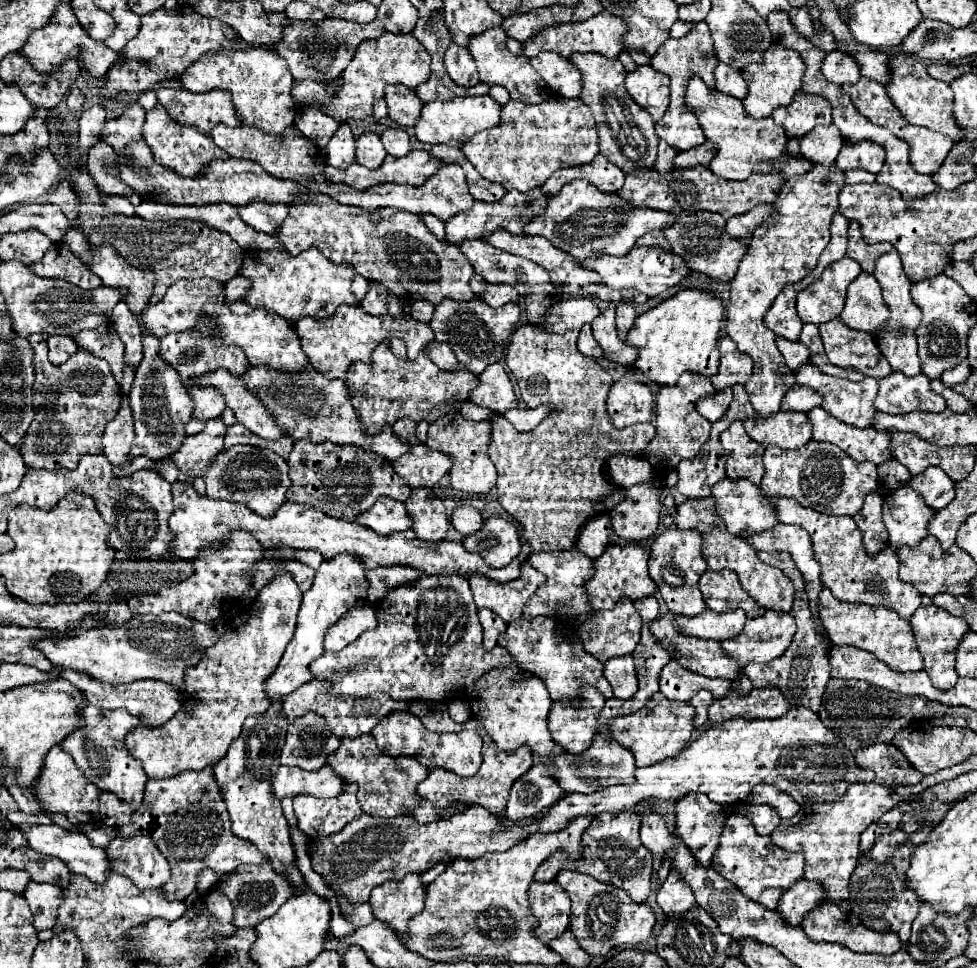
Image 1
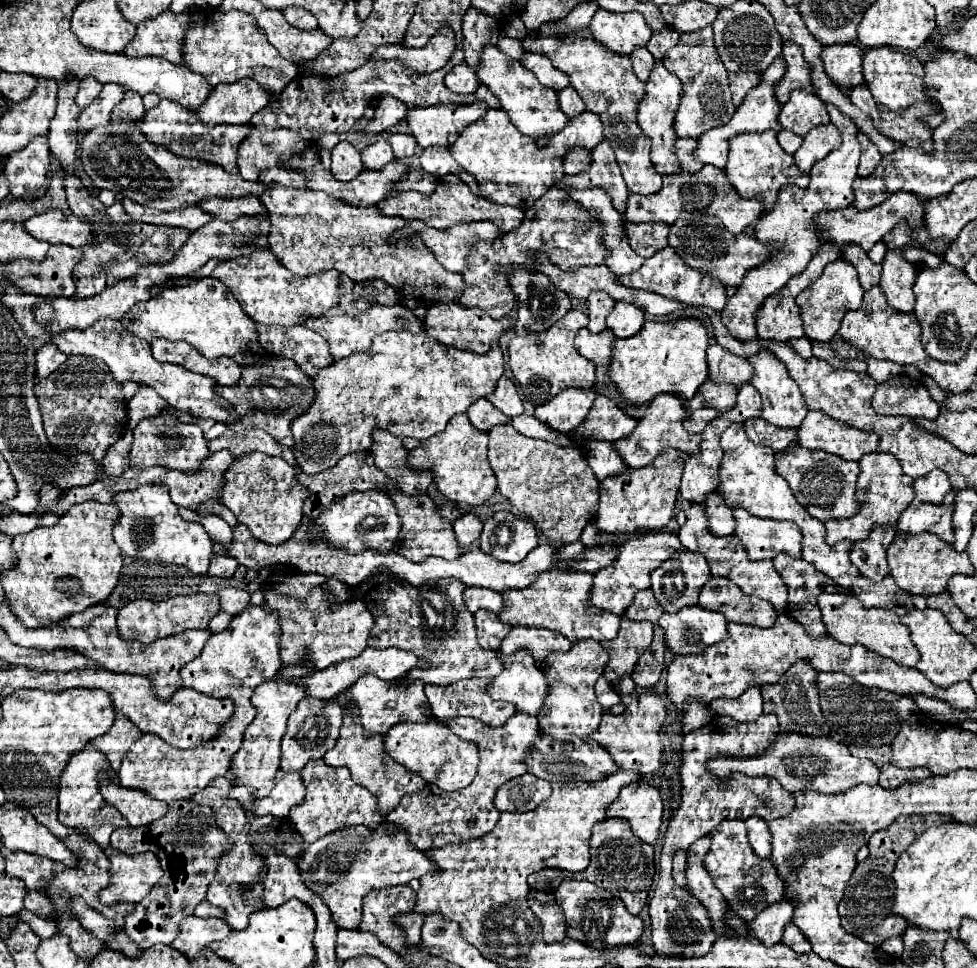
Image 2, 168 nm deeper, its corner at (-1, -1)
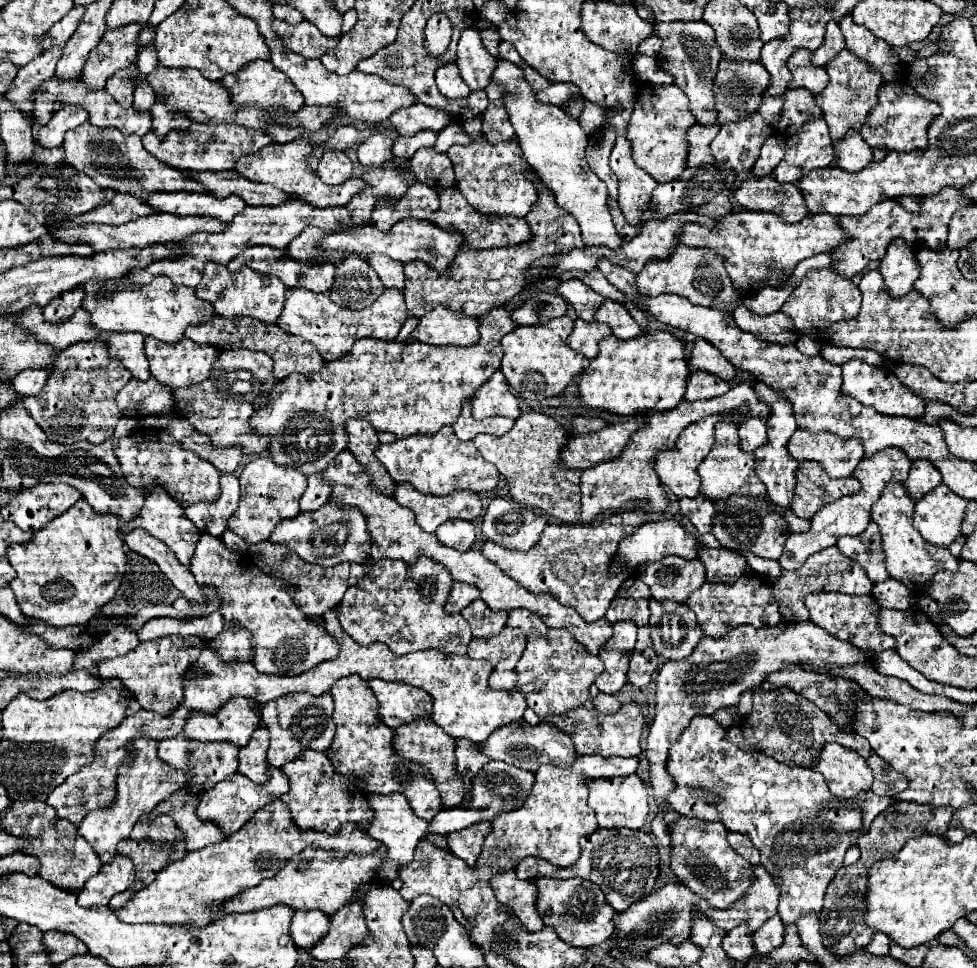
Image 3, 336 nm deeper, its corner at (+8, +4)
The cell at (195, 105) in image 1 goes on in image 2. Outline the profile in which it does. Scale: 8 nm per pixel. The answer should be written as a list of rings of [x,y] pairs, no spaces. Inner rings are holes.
[[[237,81],[231,85],[217,85],[205,103],[193,113],[205,127],[221,123],[249,123],[251,117],[269,103],[269,95],[253,81]]]

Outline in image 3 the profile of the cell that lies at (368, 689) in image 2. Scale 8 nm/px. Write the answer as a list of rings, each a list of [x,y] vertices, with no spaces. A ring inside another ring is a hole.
[[[370,680],[370,688],[380,702],[380,718],[386,726],[396,728],[416,718],[430,718],[432,698],[420,688],[402,682]]]

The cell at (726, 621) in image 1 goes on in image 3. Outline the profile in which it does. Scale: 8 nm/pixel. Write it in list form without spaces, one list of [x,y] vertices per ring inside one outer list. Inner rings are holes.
[[[654,598],[648,602],[652,612],[650,626],[656,654],[666,660],[686,658],[704,636],[692,610],[676,602],[658,602]]]

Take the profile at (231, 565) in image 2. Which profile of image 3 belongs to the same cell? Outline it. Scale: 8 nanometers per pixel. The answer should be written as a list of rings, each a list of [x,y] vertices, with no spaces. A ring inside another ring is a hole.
[[[202,534],[190,562],[190,572],[200,586],[208,584],[216,588],[224,628],[240,626],[252,634],[252,662],[258,672],[298,676],[318,666],[320,662],[338,656],[338,642],[326,632],[326,628],[312,624],[292,602],[294,590],[284,586],[280,578],[272,578],[262,570],[256,570],[256,566],[250,566],[248,558],[230,552],[220,538]]]

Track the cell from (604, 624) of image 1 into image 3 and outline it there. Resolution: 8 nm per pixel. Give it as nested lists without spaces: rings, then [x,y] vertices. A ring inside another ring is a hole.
[[[616,622],[614,636],[608,640],[606,648],[600,652],[604,662],[604,672],[596,678],[596,686],[604,694],[616,694],[626,684],[626,672],[630,654],[636,644],[636,624],[634,622]]]

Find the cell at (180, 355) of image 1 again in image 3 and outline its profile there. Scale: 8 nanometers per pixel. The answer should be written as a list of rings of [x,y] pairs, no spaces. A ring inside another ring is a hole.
[[[146,338],[144,342],[144,350],[146,350],[146,358],[150,362],[150,372],[152,376],[168,386],[168,388],[180,388],[180,386],[192,386],[196,382],[204,382],[204,378],[208,378],[212,364],[216,362],[216,358],[220,356],[220,350],[214,346],[200,346],[188,338],[182,338],[182,342],[160,342],[154,338]]]

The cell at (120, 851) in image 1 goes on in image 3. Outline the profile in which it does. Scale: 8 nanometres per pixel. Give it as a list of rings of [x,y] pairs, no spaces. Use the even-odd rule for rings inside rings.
[[[116,856],[114,862],[100,868],[100,872],[84,884],[84,888],[78,894],[80,906],[98,906],[108,904],[110,898],[118,892],[124,892],[134,880],[134,868],[132,862],[124,856]]]

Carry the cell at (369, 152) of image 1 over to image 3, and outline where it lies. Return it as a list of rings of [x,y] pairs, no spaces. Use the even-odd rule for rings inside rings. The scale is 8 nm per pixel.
[[[374,134],[370,138],[366,138],[358,150],[358,162],[364,166],[384,166],[386,162],[390,162],[392,156],[392,138],[386,134]]]

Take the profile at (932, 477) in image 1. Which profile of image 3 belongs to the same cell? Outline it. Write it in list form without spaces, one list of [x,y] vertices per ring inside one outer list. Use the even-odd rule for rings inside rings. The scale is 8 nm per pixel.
[[[914,460],[910,476],[904,482],[912,500],[920,500],[924,494],[942,484],[942,474],[928,460]]]

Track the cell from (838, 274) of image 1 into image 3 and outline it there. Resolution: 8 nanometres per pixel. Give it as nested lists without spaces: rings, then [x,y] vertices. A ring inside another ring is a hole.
[[[824,268],[824,270],[810,270],[802,278],[798,288],[792,290],[790,298],[782,304],[780,312],[784,312],[794,320],[800,334],[812,334],[812,332],[824,332],[834,322],[856,316],[856,312],[860,312],[860,302],[862,296],[858,286],[854,286],[846,278],[840,278],[830,268]]]

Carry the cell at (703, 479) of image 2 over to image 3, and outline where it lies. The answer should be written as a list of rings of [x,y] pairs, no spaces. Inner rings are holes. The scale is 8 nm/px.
[[[708,416],[688,428],[684,428],[684,434],[680,434],[680,438],[676,440],[676,446],[672,450],[664,450],[660,454],[656,454],[656,474],[662,480],[664,486],[668,486],[674,496],[678,498],[696,498],[700,494],[700,476],[696,472],[698,464],[706,458],[706,454],[710,452],[712,444],[714,444],[714,424],[718,420],[734,420],[734,416]]]

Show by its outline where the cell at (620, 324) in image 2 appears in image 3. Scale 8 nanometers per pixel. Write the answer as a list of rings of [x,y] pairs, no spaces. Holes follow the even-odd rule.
[[[604,300],[602,306],[596,310],[594,316],[596,322],[606,322],[612,326],[614,336],[618,336],[620,340],[630,340],[636,338],[642,330],[636,324],[636,320],[628,314],[628,310],[620,304],[620,302],[612,302],[612,300]]]

